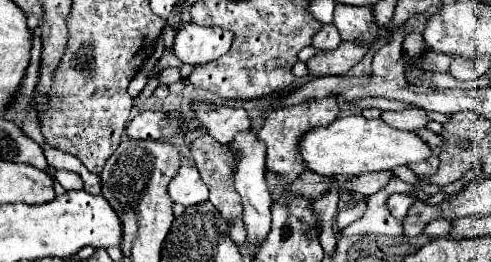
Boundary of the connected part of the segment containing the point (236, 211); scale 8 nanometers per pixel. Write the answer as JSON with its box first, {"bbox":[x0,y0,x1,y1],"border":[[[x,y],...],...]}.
{"bbox":[191,135,247,243],"border":[[[203,135],[203,137],[197,137],[193,143],[191,143],[191,157],[195,159],[195,165],[203,177],[203,181],[209,185],[209,201],[219,209],[221,217],[229,223],[229,237],[233,243],[245,243],[247,241],[247,229],[245,229],[245,223],[243,223],[243,205],[241,205],[241,199],[235,191],[235,187],[231,187],[231,165],[227,159],[227,155],[223,155],[223,147],[221,143],[213,141],[209,135]]]}

